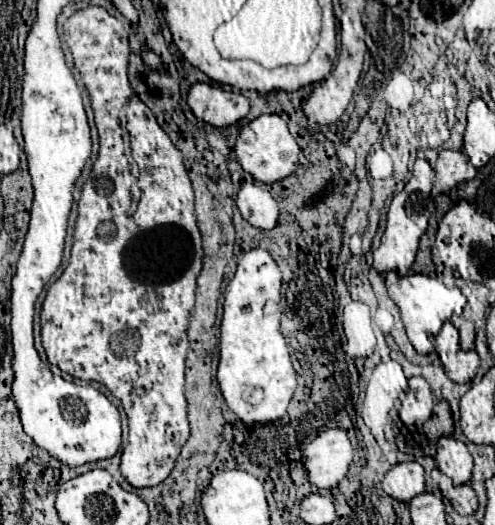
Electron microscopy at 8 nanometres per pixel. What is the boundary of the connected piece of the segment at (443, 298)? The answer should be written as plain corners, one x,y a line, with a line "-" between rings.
387,272
387,290
391,300
399,306
409,342
419,354
435,350
435,336
439,334
443,322
447,322
453,314
461,314
467,302
459,288
447,288
441,280
423,274
407,274
405,278
399,278
397,272

